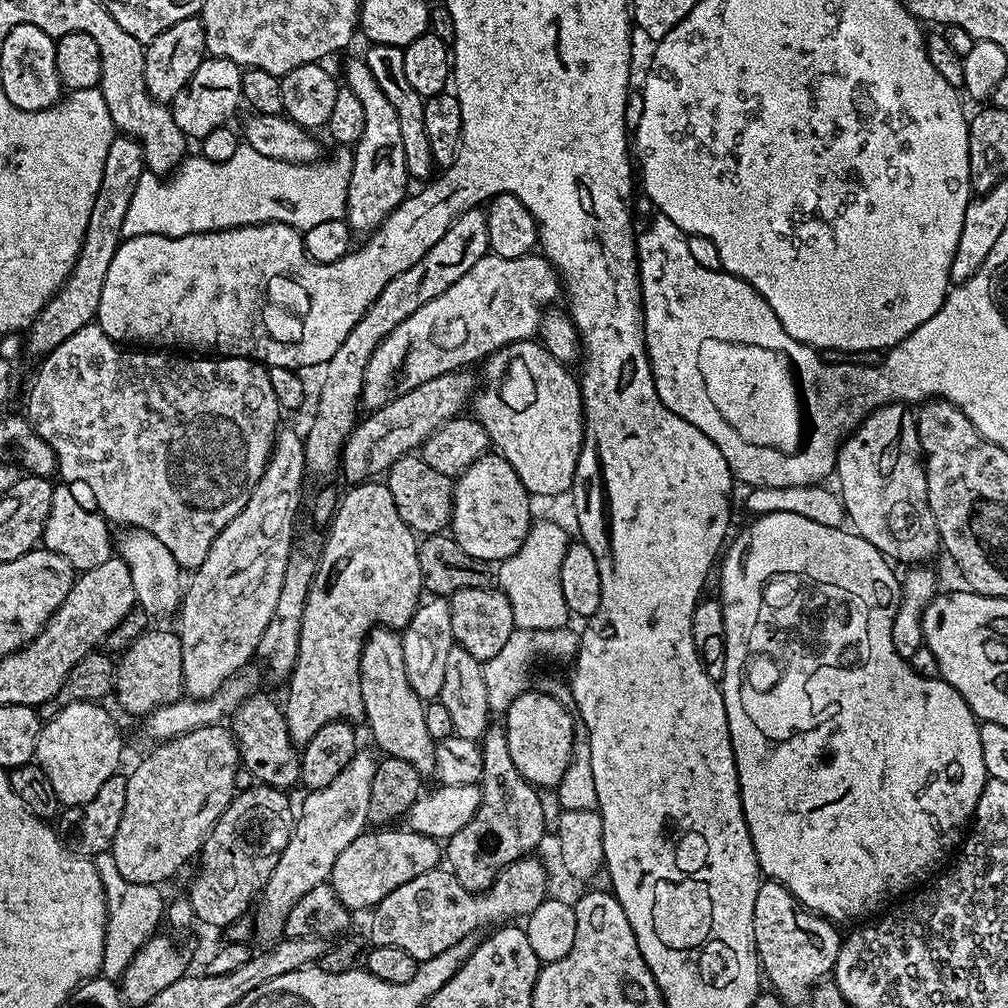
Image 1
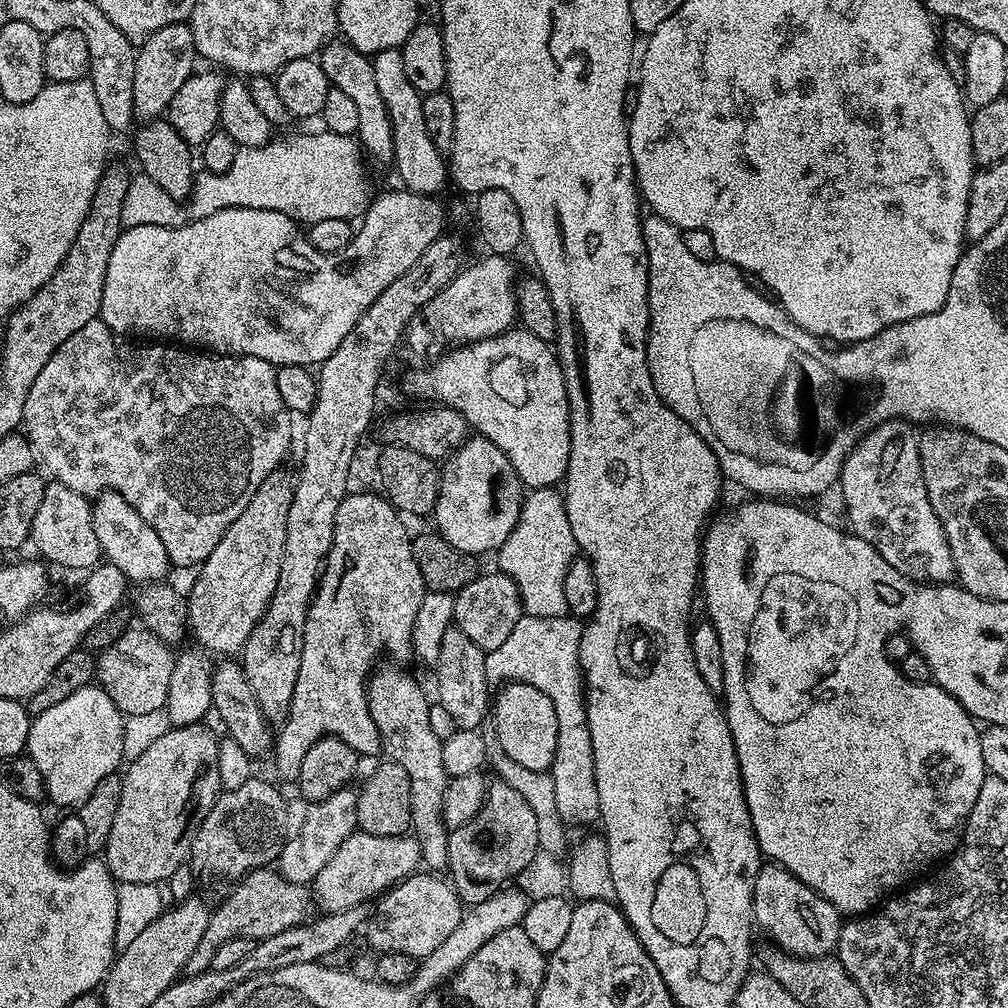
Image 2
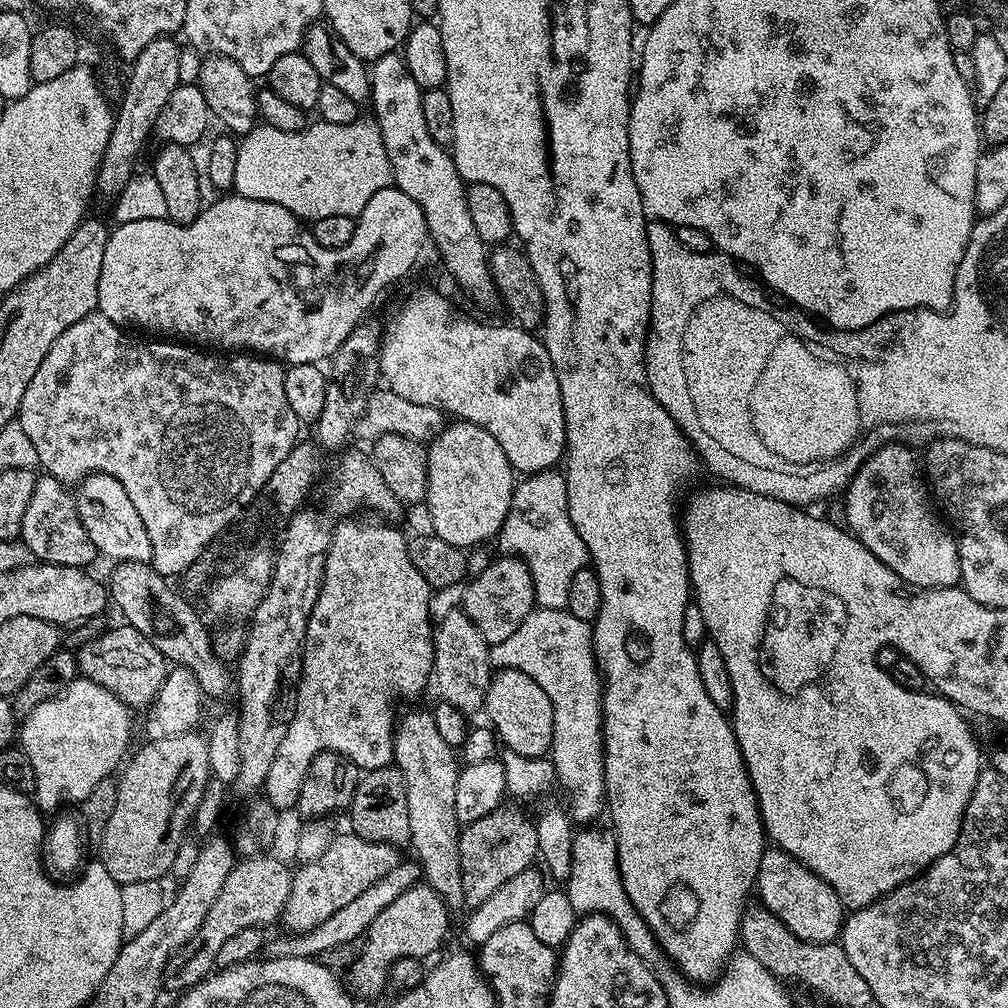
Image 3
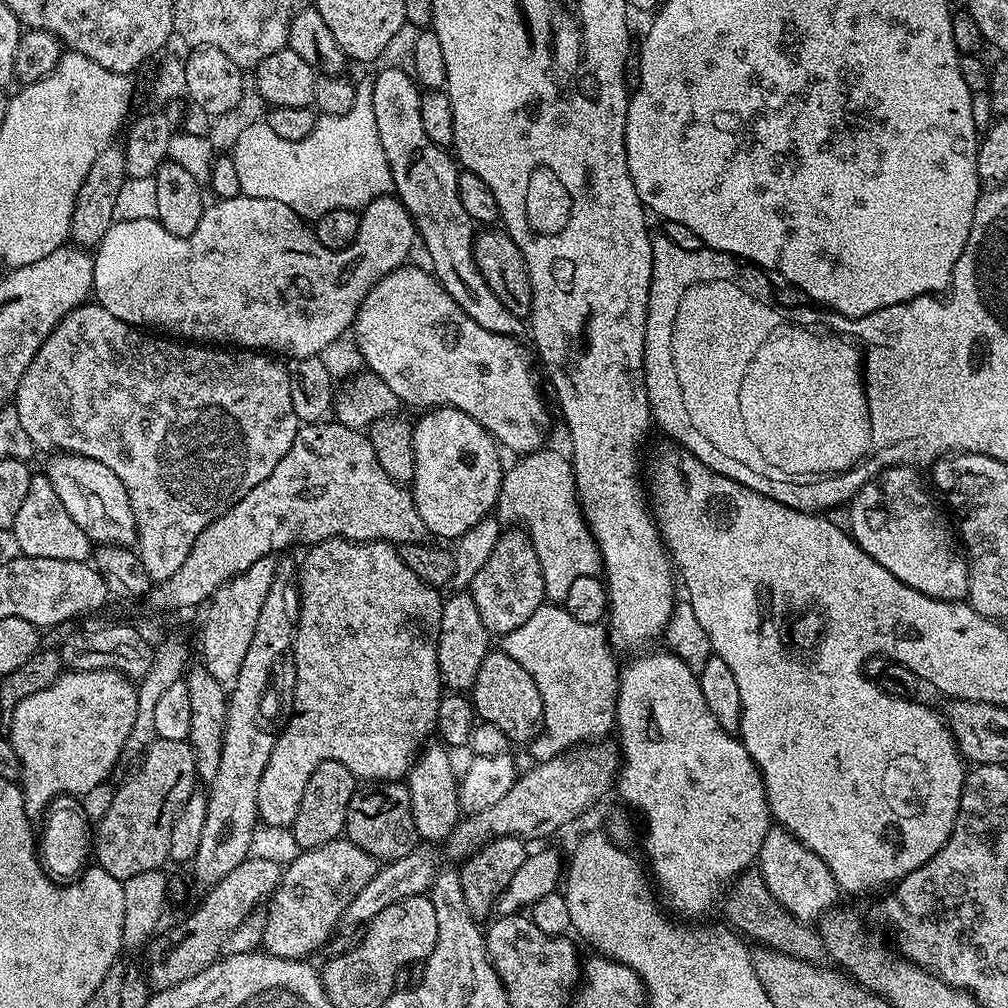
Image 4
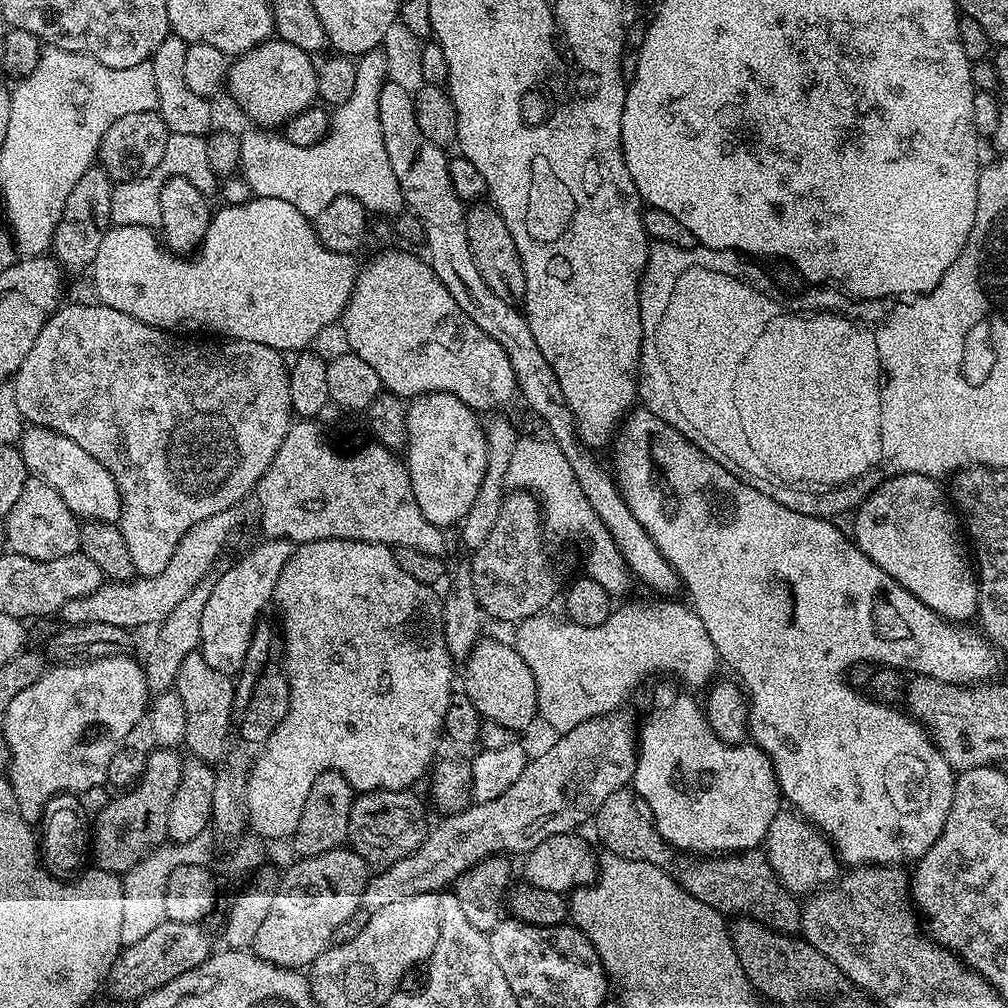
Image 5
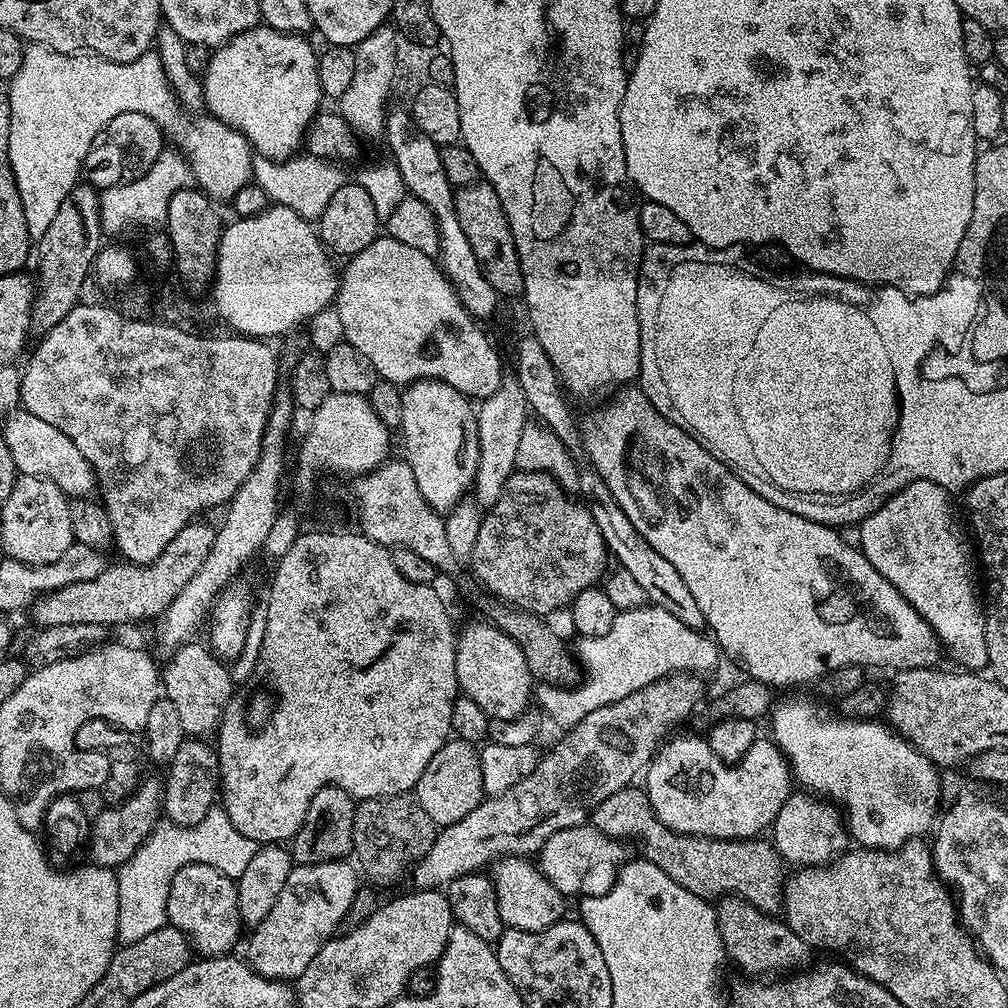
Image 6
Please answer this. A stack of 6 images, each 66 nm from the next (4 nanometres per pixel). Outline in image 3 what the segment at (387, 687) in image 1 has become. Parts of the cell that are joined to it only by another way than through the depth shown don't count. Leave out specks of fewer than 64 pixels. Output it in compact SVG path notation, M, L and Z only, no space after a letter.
M431 711L408 712L397 719L392 733L392 755L406 782L406 807L410 809L411 851L416 851L423 879L449 909L465 907L460 869L462 825L454 814L454 793L458 790L461 765L457 753L438 734Z

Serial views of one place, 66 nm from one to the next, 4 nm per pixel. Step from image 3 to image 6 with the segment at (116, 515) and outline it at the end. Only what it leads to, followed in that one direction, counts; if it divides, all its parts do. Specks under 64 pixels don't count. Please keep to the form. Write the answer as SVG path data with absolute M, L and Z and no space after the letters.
M23 406L3 417L2 424L2 435L6 438L6 446L10 446L10 455L19 475L46 478L69 498L88 498L97 491L96 475L90 462L82 458L82 450L78 450L58 426L50 426L50 422L30 414Z

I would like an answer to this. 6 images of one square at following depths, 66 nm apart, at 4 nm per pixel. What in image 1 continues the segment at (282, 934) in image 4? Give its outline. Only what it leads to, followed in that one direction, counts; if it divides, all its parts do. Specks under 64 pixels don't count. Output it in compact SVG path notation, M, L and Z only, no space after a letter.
M388 826L383 830L366 830L342 854L338 854L338 862L334 862L330 883L338 898L349 910L375 908L390 890L398 890L405 882L418 878L418 874L426 874L426 870L434 870L442 860L441 845L432 836L423 836L417 832L409 832L403 826Z

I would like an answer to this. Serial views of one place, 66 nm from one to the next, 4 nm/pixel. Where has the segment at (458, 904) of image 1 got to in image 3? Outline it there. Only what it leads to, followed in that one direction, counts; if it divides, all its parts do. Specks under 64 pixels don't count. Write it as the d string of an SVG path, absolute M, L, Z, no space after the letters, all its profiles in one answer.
M418 882L406 894L390 902L386 910L374 918L368 927L363 952L346 969L346 987L351 995L371 1002L380 991L388 988L388 971L398 958L428 958L448 932L450 909L444 900L426 882Z

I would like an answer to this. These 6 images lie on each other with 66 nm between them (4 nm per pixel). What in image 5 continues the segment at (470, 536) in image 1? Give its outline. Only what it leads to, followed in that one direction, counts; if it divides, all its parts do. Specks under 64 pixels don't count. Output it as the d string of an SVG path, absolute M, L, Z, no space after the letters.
M427 392L424 396L417 396L407 405L407 410L406 463L418 510L426 514L426 522L445 530L451 529L451 524L459 525L470 510L478 495L479 486L482 485L483 475L486 474L485 425L482 422L480 424L481 417L473 412L470 406L466 406L466 402L449 392Z

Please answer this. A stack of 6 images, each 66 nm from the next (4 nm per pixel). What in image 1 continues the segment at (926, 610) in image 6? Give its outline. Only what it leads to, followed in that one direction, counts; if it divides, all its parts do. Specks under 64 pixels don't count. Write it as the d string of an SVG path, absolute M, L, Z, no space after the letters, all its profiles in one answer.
M900 402L884 404L860 423L860 427L840 445L834 480L840 483L838 495L847 523L854 531L889 561L903 566L920 566L936 551L939 553L942 545L934 514L928 505L925 457L920 451L916 417L911 411L904 412L904 408Z

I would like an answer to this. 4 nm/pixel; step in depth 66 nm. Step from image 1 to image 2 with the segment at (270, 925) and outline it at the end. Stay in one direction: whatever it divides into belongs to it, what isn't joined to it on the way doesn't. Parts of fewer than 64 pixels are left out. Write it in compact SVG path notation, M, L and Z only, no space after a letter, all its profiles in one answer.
M347 787L330 794L330 798L309 803L301 829L296 836L283 841L278 857L278 871L281 876L285 876L291 884L311 885L318 870L322 870L322 866L326 866L326 862L334 858L342 842L346 842L346 838L350 838L350 834L357 831L356 795L351 787Z

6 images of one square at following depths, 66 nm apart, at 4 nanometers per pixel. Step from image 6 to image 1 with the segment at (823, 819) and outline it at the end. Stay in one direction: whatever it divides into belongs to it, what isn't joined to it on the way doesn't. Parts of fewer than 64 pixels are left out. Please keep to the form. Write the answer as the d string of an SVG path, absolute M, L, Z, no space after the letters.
M765 879L754 902L754 942L760 955L763 975L772 983L771 991L784 1001L785 1005L800 1004L809 999L813 985L823 981L824 976L836 967L838 950L842 939L833 921L809 912L800 904L786 886L776 880Z

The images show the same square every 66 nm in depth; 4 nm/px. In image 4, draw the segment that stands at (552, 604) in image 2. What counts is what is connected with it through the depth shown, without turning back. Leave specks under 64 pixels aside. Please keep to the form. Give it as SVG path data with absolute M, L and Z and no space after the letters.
M548 451L521 455L517 459L520 461L505 471L495 511L501 525L512 526L517 520L520 523L517 525L528 533L534 554L538 554L545 597L552 602L563 602L566 590L570 590L575 580L601 575L602 561L600 547L596 545L596 539L584 521L584 511L580 509L571 459L565 453L563 456L560 452Z

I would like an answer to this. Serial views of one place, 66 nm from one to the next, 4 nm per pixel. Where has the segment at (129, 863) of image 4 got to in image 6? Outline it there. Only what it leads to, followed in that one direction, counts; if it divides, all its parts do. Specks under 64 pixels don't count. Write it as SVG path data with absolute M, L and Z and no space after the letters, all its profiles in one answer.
M159 779L146 780L130 796L106 807L104 812L91 821L86 852L92 855L91 863L95 867L119 869L121 864L125 864L140 849L140 843L161 819L164 785Z

